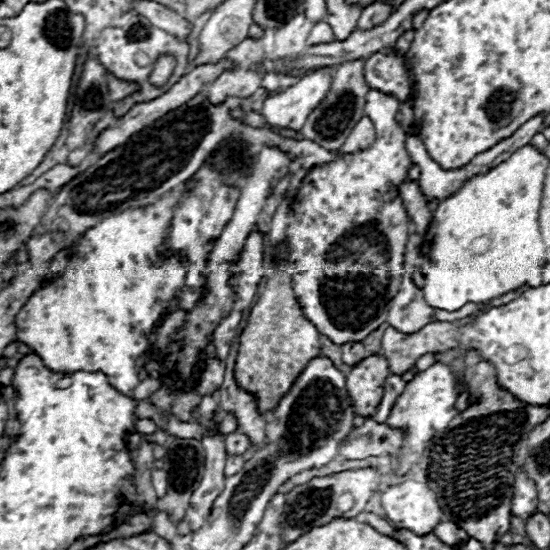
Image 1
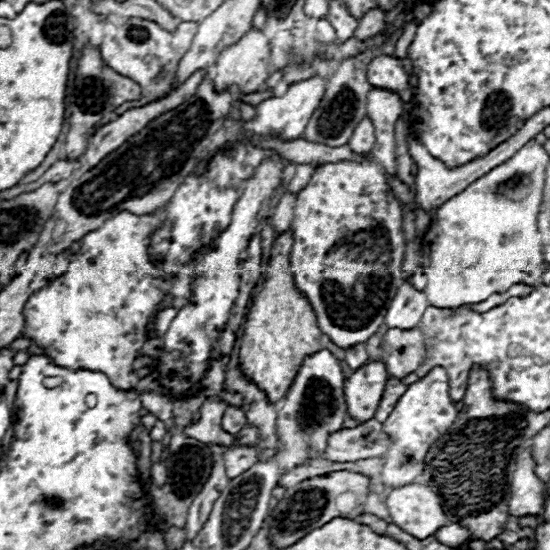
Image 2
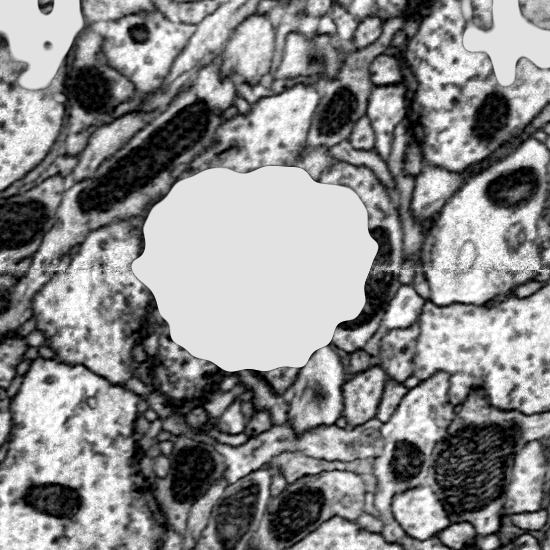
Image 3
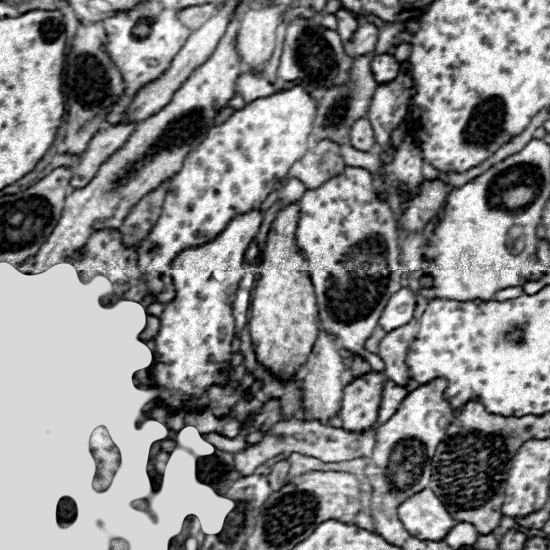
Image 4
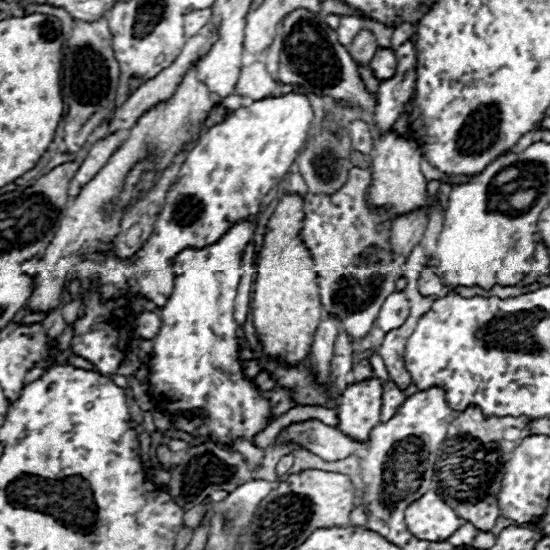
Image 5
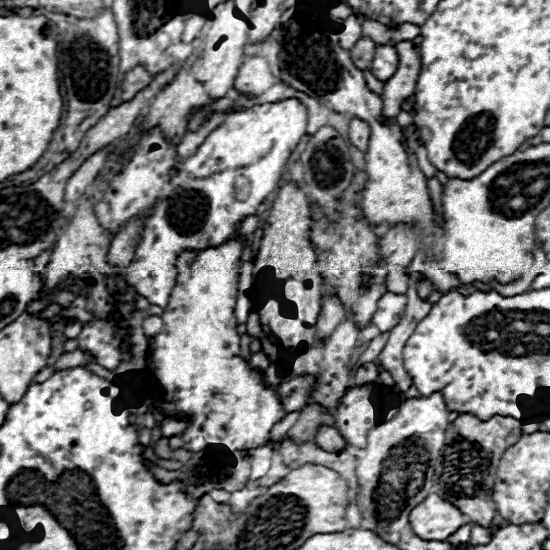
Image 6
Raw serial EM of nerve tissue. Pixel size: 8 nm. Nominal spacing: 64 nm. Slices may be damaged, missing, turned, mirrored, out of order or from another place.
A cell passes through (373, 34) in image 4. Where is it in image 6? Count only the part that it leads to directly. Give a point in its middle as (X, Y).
(362, 55)

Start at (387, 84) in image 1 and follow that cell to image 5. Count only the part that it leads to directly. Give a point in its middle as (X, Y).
(385, 64)

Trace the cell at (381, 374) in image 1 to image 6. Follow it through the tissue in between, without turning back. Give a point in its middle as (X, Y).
(360, 412)

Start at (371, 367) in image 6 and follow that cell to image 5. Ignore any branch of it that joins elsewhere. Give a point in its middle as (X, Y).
(364, 371)

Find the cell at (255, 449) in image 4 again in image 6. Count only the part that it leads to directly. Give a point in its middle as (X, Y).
(330, 439)

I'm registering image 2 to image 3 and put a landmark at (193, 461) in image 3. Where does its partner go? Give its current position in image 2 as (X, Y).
(193, 461)

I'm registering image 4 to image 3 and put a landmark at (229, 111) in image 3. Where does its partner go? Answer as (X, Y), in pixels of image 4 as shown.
(229, 111)

